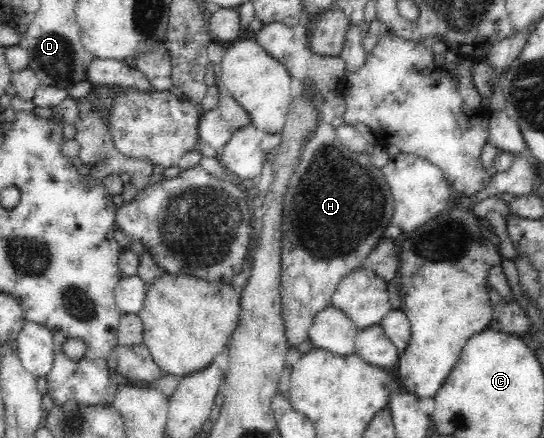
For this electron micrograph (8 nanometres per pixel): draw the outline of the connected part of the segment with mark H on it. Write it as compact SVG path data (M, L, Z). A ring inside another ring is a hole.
M303 79L303 96L310 99L317 109L317 125L311 135L301 145L301 157L293 175L287 183L287 191L283 195L283 211L281 211L281 281L280 296L282 319L285 325L285 338L290 348L298 347L308 339L311 325L319 311L332 305L332 296L341 279L360 267L367 259L371 249L383 237L383 231L391 223L394 199L391 188L381 171L371 162L371 154L357 153L348 150L337 137L336 128L322 118L322 91L308 79Z

